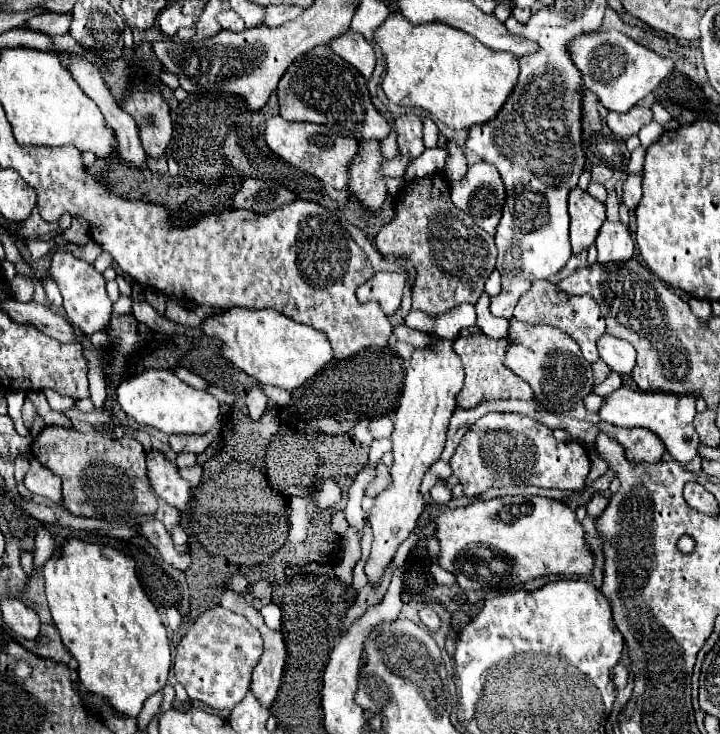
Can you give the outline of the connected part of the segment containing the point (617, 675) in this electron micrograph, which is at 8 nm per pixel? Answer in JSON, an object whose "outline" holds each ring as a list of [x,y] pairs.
{"outline":[[[617,664],[617,666],[611,670],[611,680],[613,680],[613,684],[617,686],[617,690],[625,688],[627,678],[629,678],[629,672],[627,672],[627,670],[625,670],[621,664]]]}

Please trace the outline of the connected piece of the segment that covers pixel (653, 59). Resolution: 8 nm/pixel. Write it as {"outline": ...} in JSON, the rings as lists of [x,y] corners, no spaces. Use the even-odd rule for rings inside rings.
{"outline":[[[597,32],[597,36],[577,36],[569,44],[573,62],[585,74],[585,88],[599,96],[607,110],[629,112],[641,98],[653,92],[671,72],[673,60],[637,44],[621,32]]]}

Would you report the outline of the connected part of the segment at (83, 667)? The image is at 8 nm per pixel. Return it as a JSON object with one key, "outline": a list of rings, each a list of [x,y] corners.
{"outline":[[[69,538],[59,548],[59,556],[51,556],[43,564],[43,576],[53,622],[61,632],[63,644],[79,662],[77,672],[85,690],[105,696],[115,710],[127,716],[137,716],[143,708],[143,702],[165,686],[171,666],[171,650],[161,616],[141,588],[133,558],[111,546]]]}

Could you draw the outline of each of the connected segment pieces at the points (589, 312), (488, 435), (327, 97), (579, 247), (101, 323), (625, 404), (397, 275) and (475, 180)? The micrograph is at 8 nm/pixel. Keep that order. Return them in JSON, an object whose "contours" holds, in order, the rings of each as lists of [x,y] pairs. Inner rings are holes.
{"contours":[[[[535,280],[531,284],[531,288],[519,298],[513,318],[525,324],[549,324],[555,326],[559,330],[563,330],[565,334],[569,334],[581,348],[583,358],[587,362],[597,362],[599,360],[599,350],[597,350],[597,340],[603,336],[605,332],[605,318],[597,306],[597,302],[593,300],[593,296],[573,296],[573,300],[565,300],[565,296],[561,296],[555,286],[547,280]]],[[[489,412],[481,416],[461,438],[449,466],[463,486],[463,494],[471,498],[487,492],[489,488],[507,488],[523,482],[529,486],[579,490],[589,472],[589,458],[581,444],[573,440],[557,442],[545,424],[525,414]]],[[[327,44],[309,50],[305,56],[299,56],[281,78],[277,94],[281,108],[279,114],[285,120],[329,124],[337,134],[351,136],[359,142],[371,138],[385,140],[391,132],[389,122],[371,100],[367,80],[355,66],[333,54]]],[[[573,188],[573,192],[569,192],[569,216],[571,216],[573,254],[579,254],[595,242],[607,218],[605,204],[595,200],[589,192]]],[[[55,252],[49,266],[51,280],[59,286],[59,292],[63,296],[63,308],[71,324],[79,326],[81,332],[99,332],[109,326],[111,320],[111,298],[105,290],[105,278],[99,274],[91,264],[75,258],[71,252]]],[[[621,386],[619,390],[605,396],[605,406],[599,410],[599,416],[603,422],[609,422],[619,428],[641,426],[653,430],[663,440],[667,452],[679,462],[689,462],[697,456],[697,446],[701,440],[693,428],[693,418],[695,418],[693,396],[675,396],[665,392],[639,392]]],[[[375,272],[371,280],[357,288],[359,302],[379,302],[383,312],[389,316],[401,306],[405,276],[401,272]]],[[[479,162],[469,168],[463,180],[451,184],[451,202],[469,214],[479,228],[495,234],[495,228],[501,218],[503,192],[501,176],[493,164]]]]}

